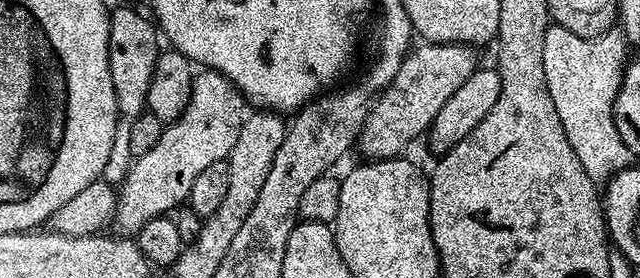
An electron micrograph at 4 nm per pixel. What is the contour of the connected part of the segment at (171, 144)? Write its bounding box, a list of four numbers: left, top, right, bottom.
[114,68,246,236]

